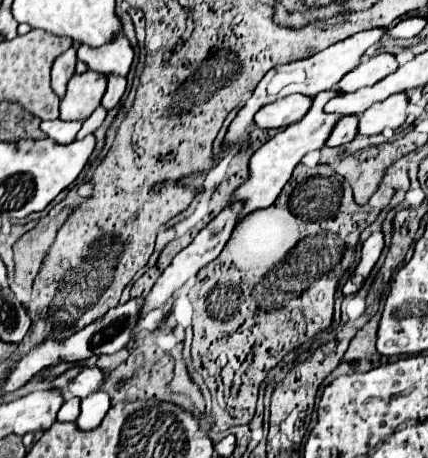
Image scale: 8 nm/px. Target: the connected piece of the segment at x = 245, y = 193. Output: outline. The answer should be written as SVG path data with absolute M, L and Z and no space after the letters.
M328 90L324 94L318 94L314 100L312 100L312 106L310 110L306 112L306 116L294 124L290 124L286 130L278 132L274 138L270 138L264 146L260 146L252 158L250 158L250 174L246 178L246 182L234 192L232 200L228 206L232 206L234 202L242 202L242 210L236 218L236 224L242 222L250 212L254 210L260 210L260 208L268 208L276 202L278 194L282 192L284 184L290 180L292 176L292 170L296 168L296 164L302 160L302 156L306 152L312 152L312 150L320 150L324 146L324 142L328 140L328 134L332 132L332 126L336 124L338 118L332 118L328 114L324 114L324 102L328 102L328 98L332 98L332 94L336 94L336 90Z

